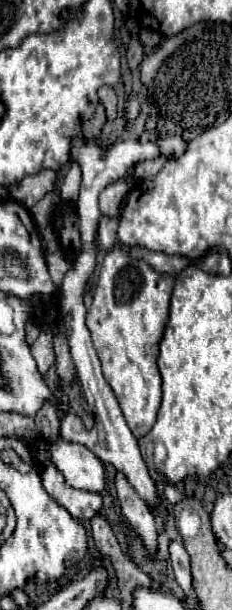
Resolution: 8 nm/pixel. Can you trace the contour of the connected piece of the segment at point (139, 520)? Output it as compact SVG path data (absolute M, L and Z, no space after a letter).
M117 473L115 485L117 485L117 497L121 503L123 515L127 517L131 529L137 533L143 547L147 549L149 561L155 561L157 559L157 527L151 511L147 509L147 505L143 505L143 499L139 499L135 489L127 485L127 479L123 477L123 473Z

